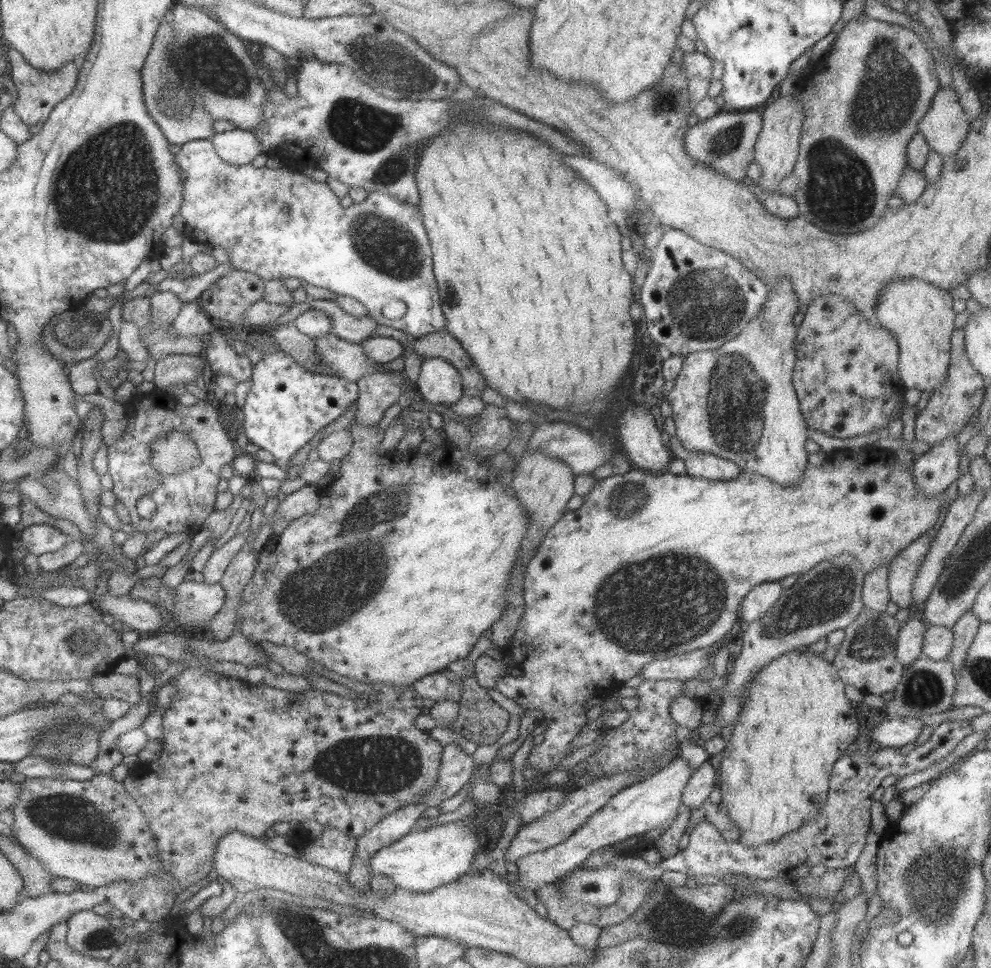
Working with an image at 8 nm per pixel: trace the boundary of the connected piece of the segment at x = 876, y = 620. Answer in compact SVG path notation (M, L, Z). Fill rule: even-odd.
M864 608L845 628L844 640L840 643L833 663L847 687L856 686L864 696L881 696L884 692L895 690L905 669L896 656L901 625L902 622L894 615Z

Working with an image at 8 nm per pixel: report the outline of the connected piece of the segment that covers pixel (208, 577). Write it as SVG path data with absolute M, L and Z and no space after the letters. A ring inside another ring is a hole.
M248 529L242 534L235 535L222 548L218 548L213 552L202 572L205 576L204 583L214 584L220 582L224 571L226 571L232 559L245 545L250 534L251 530Z

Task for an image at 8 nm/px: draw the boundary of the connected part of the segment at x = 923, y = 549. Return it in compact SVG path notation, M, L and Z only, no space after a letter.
M928 534L914 540L892 561L887 574L890 598L899 608L908 608L913 604L913 584L931 548Z

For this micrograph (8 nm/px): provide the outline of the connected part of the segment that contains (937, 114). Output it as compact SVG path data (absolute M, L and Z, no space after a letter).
M941 87L918 121L919 132L945 159L952 156L968 132L970 118L952 87Z

